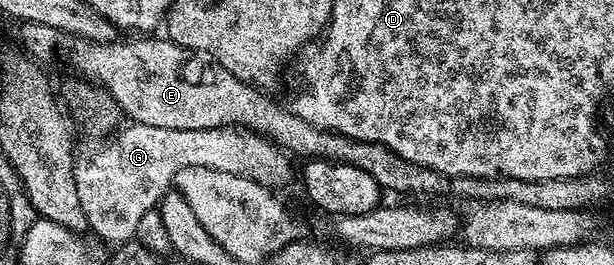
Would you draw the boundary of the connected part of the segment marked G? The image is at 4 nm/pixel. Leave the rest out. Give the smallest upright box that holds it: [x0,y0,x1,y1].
[74,123,291,247]

